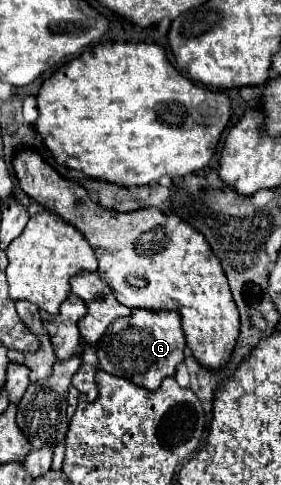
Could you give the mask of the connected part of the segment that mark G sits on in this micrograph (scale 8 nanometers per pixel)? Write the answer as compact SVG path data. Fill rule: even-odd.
M131 310L129 318L119 318L113 322L97 344L99 368L135 382L145 390L159 390L163 378L175 374L177 364L183 362L185 352L185 336L181 332L181 320L177 312L147 312L147 310Z

